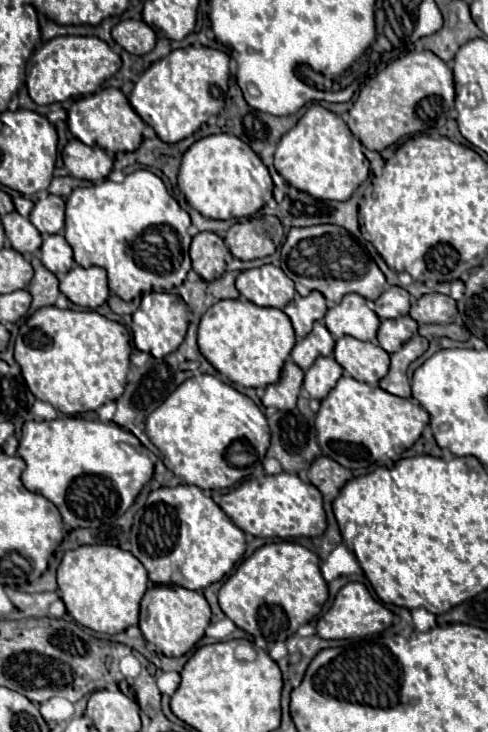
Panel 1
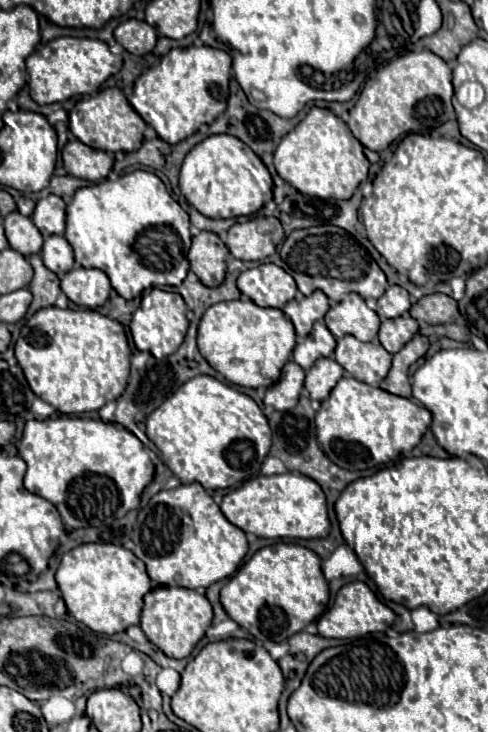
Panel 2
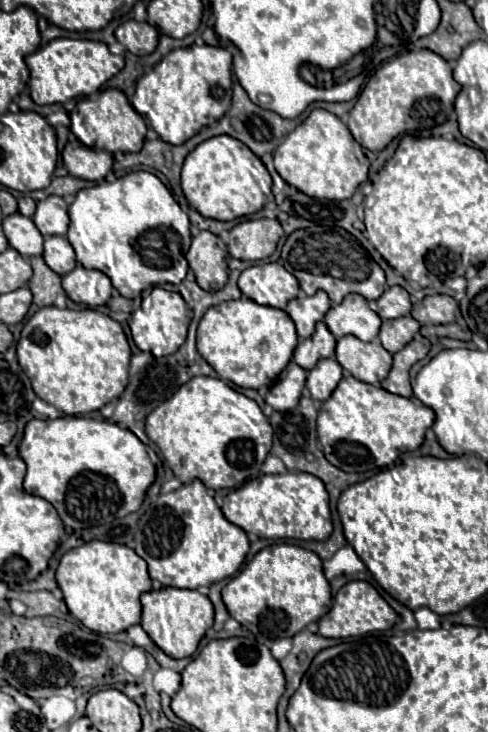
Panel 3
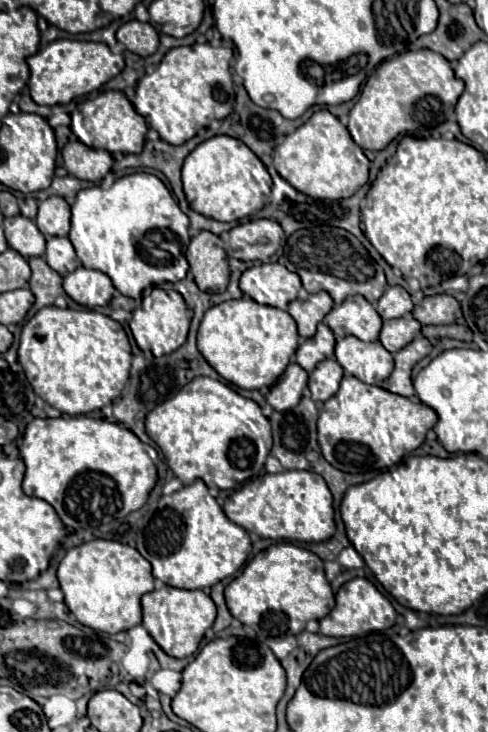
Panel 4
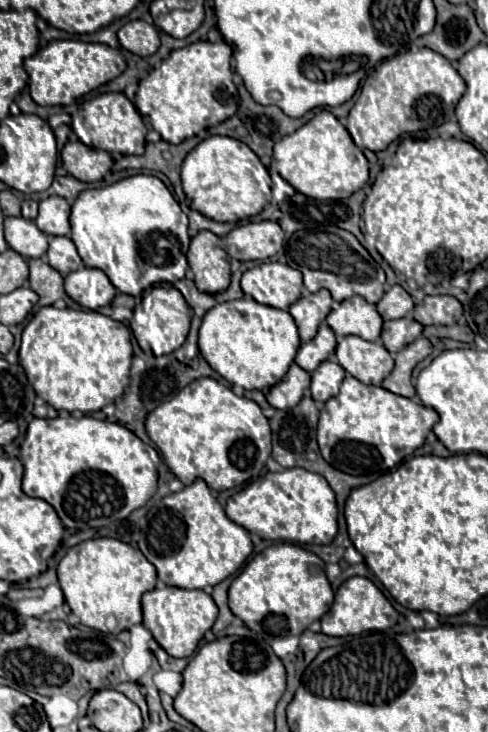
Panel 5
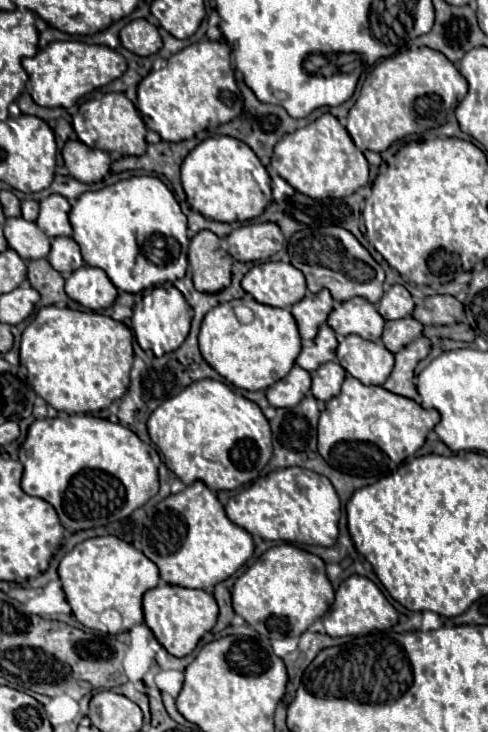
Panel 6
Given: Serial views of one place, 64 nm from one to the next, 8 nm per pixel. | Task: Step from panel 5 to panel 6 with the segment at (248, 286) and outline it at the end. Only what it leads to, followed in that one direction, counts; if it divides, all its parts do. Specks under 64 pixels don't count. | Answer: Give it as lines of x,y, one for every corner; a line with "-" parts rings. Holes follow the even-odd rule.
264,262
256,264
244,278
242,288
260,304
290,308
306,294
304,274
292,264

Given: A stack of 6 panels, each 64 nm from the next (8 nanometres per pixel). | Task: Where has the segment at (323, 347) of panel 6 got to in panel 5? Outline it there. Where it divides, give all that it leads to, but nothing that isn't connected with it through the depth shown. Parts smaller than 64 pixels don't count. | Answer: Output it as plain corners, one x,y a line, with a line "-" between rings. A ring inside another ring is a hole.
322,322
318,328
318,334
314,340
308,340
300,346
298,354
296,354
296,364
300,368
304,368
306,372
312,372
320,362
324,360
332,360
334,358
334,350
336,350
336,338
332,328

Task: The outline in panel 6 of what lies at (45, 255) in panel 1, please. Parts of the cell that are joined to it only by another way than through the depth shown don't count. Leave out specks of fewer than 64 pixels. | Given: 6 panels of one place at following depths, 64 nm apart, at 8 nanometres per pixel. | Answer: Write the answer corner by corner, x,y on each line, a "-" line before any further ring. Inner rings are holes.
52,238
52,248
48,254
48,260
54,270
62,272
62,276
70,276
74,270
84,266
84,260
80,256
80,248
72,238

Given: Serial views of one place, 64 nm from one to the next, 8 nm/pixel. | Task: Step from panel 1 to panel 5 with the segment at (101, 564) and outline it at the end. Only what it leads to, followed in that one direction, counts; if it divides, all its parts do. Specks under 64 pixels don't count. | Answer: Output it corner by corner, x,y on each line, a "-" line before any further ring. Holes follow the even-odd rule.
96,538
80,542
68,550
58,564
58,580
66,604
84,626
108,632
104,620
106,616
116,616
118,630
130,630
132,626
142,624
140,598
144,592
154,590
156,568
138,548
114,538

